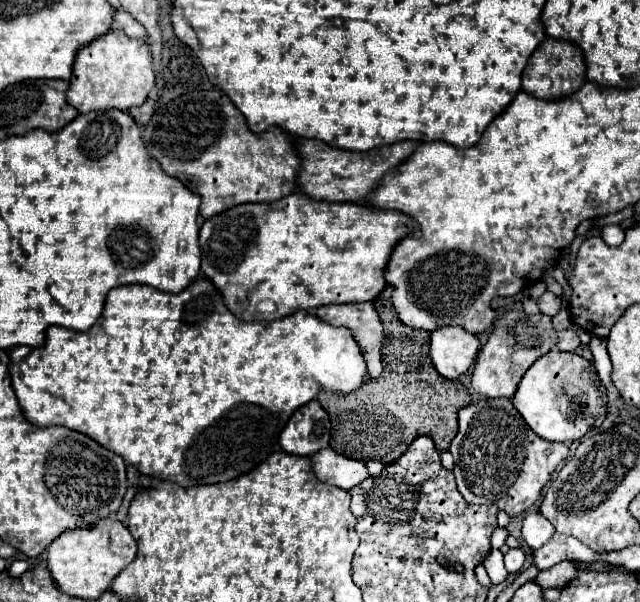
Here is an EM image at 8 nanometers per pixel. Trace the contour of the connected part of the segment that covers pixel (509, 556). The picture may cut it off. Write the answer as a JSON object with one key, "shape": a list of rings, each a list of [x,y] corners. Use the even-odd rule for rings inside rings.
{"shape":[[[511,548],[505,554],[505,568],[507,568],[507,572],[521,572],[523,562],[525,562],[525,552],[521,548]]]}

